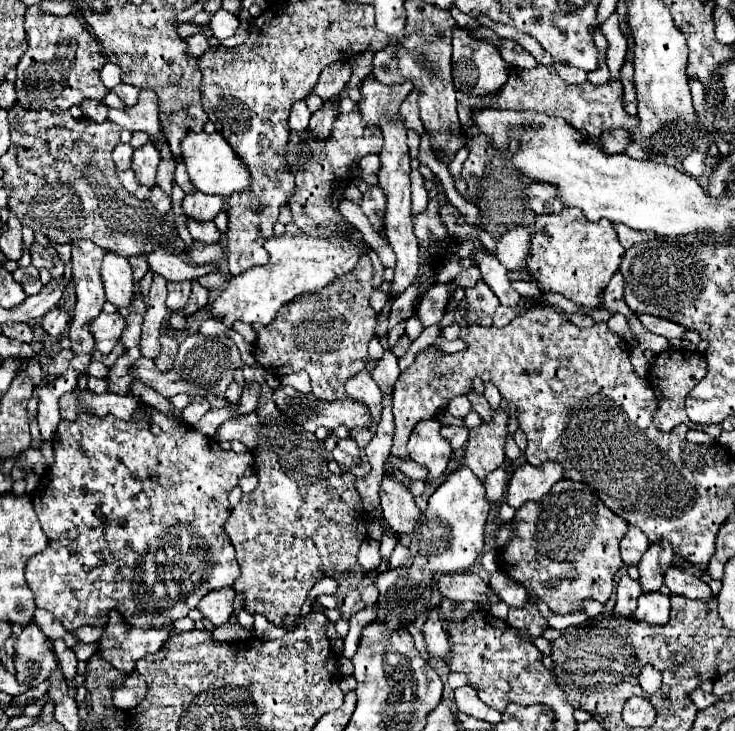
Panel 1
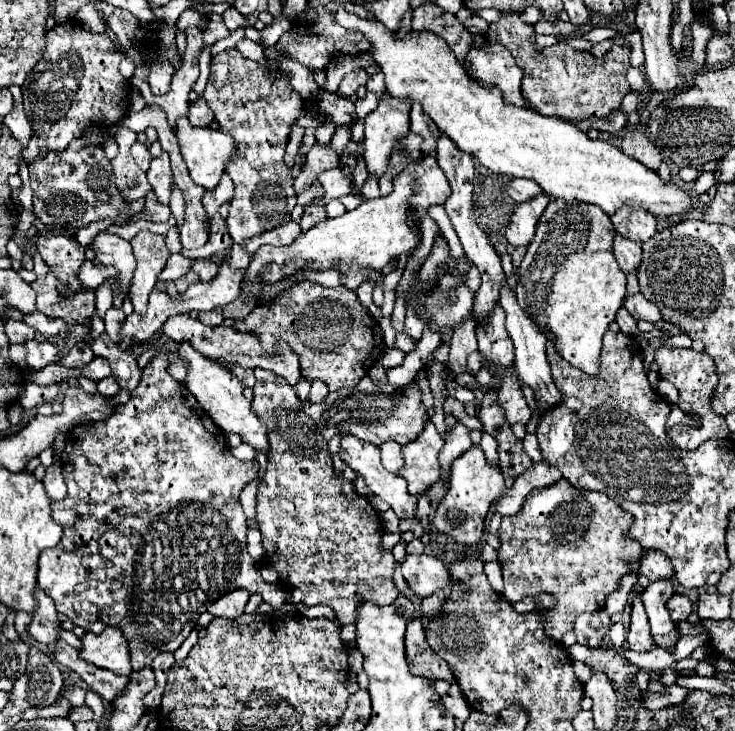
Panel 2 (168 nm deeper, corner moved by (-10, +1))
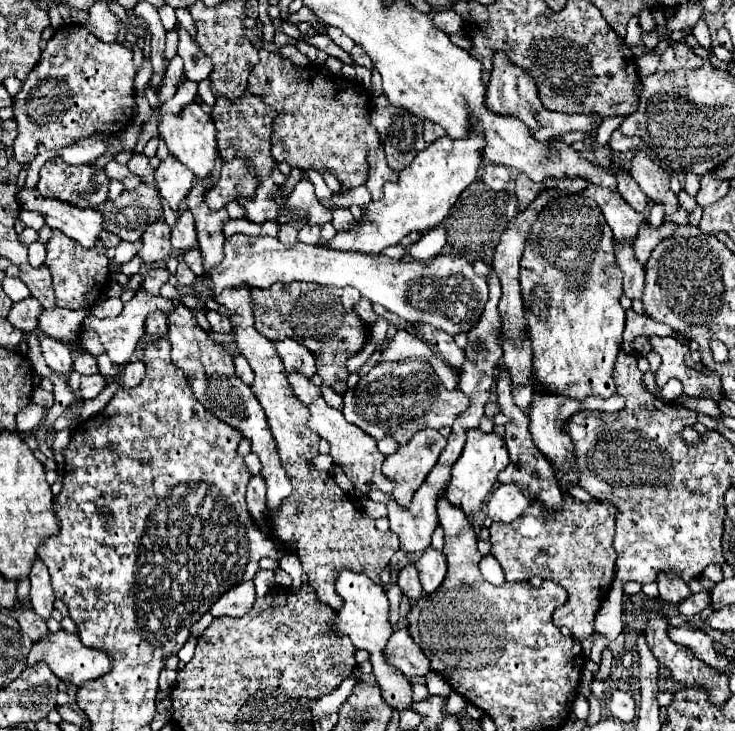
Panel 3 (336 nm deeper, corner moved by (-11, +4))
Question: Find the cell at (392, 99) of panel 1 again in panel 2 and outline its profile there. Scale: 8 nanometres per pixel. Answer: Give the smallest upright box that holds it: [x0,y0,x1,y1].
[364,93,410,177]

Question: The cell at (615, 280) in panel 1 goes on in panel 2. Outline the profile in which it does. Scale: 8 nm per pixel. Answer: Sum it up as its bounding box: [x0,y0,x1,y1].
[614,235,642,275]

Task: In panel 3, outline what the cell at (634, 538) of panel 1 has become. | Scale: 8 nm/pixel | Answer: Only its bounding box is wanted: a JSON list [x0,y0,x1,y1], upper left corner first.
[657,572,691,604]

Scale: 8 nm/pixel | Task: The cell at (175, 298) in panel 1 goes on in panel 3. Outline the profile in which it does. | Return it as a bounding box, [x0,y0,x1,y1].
[175,262,195,286]

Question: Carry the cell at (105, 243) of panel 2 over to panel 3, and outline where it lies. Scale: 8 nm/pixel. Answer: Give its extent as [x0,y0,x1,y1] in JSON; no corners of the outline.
[15,186,103,248]

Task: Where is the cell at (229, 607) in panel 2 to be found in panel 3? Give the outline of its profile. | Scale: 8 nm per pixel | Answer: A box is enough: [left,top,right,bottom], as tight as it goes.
[211,582,255,616]

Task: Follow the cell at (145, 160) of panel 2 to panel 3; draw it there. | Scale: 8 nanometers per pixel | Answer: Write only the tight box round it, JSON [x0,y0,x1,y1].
[127,154,153,184]

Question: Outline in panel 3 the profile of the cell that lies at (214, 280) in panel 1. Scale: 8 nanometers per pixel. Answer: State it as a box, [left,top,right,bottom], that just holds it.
[183,248,203,276]

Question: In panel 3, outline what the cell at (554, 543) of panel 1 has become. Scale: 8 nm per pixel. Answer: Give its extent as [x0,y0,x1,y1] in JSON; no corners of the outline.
[491,496,615,638]

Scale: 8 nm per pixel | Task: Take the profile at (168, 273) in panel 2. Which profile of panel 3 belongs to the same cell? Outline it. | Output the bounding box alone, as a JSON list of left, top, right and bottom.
[141,268,171,294]

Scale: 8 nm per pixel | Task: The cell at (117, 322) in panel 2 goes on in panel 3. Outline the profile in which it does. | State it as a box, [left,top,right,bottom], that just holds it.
[91,298,123,318]

